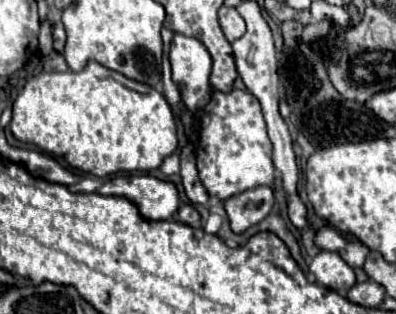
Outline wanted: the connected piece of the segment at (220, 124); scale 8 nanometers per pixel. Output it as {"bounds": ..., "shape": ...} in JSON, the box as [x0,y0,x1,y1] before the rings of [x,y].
{"bounds":[196,89,274,201],"shape":[[[234,89],[230,95],[216,91],[200,113],[200,141],[196,147],[196,167],[202,185],[210,197],[226,201],[246,189],[274,183],[272,143],[258,99],[248,91]]]}

